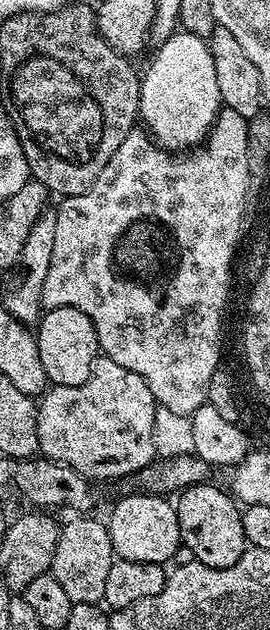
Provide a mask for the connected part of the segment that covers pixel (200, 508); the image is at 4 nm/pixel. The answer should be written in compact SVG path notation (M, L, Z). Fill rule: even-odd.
M194 483L178 492L176 499L179 500L174 500L173 506L179 522L179 537L182 546L188 547L198 562L210 567L232 567L245 550L243 516L236 500L213 483Z

